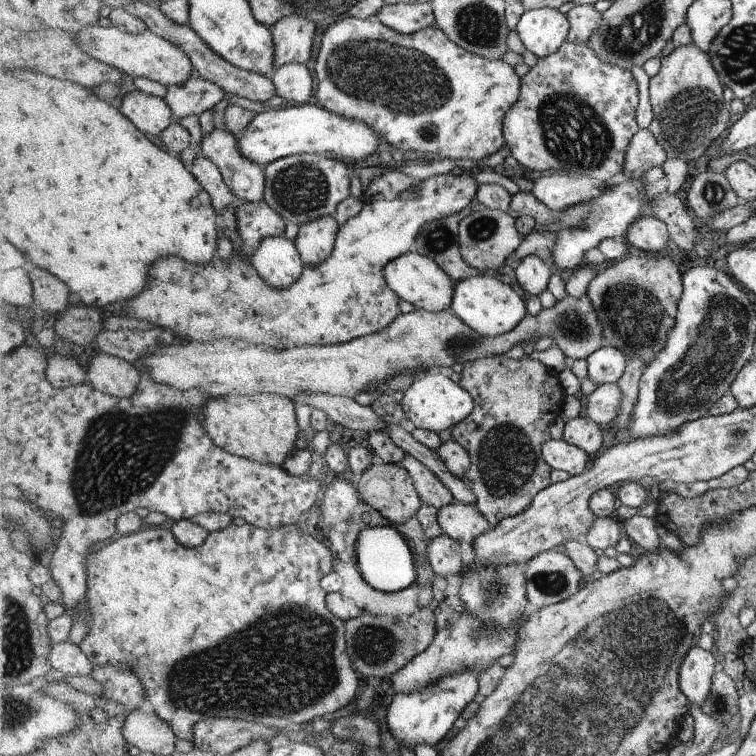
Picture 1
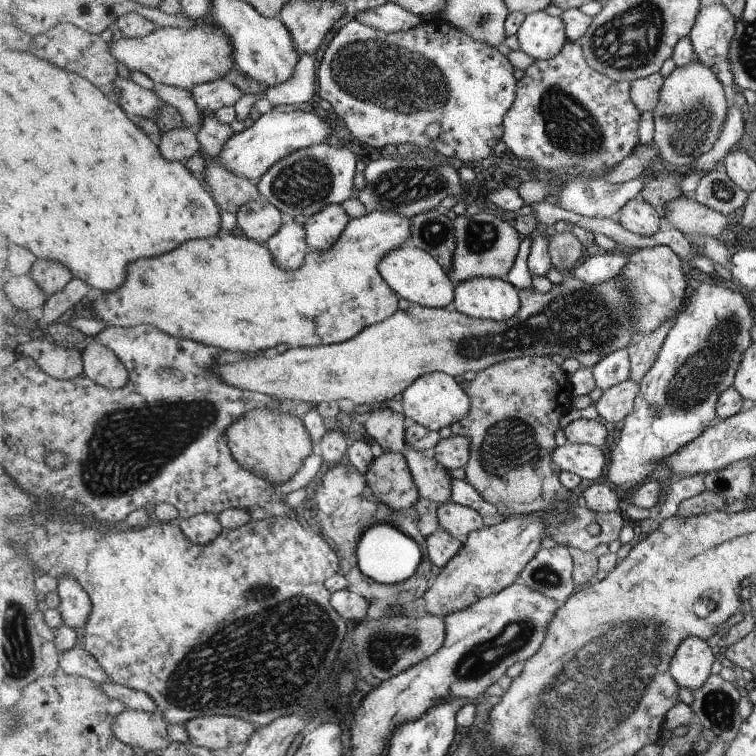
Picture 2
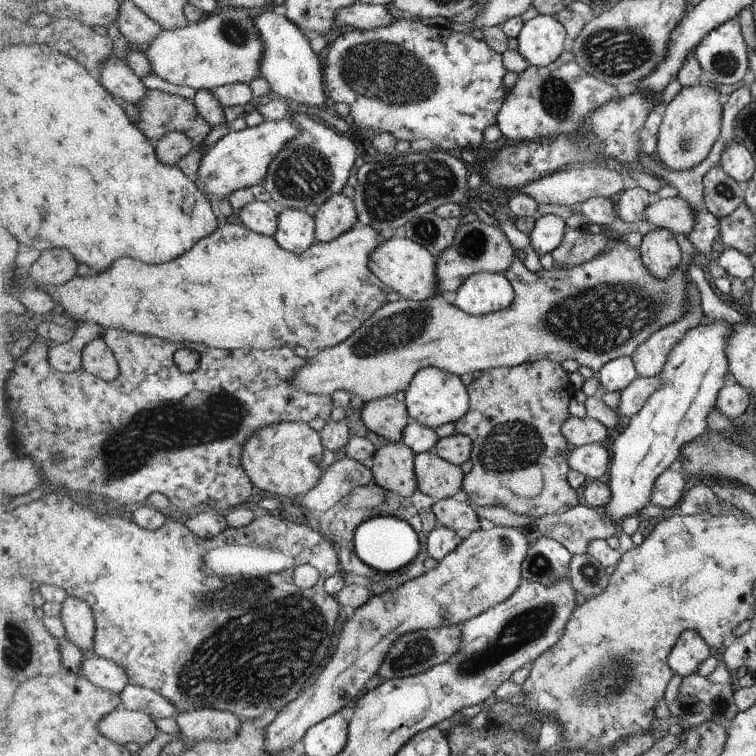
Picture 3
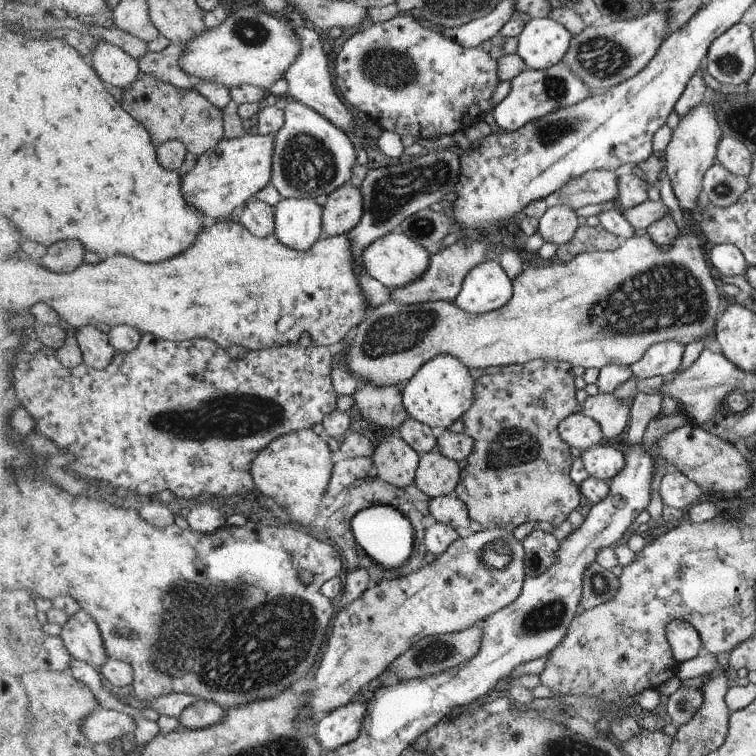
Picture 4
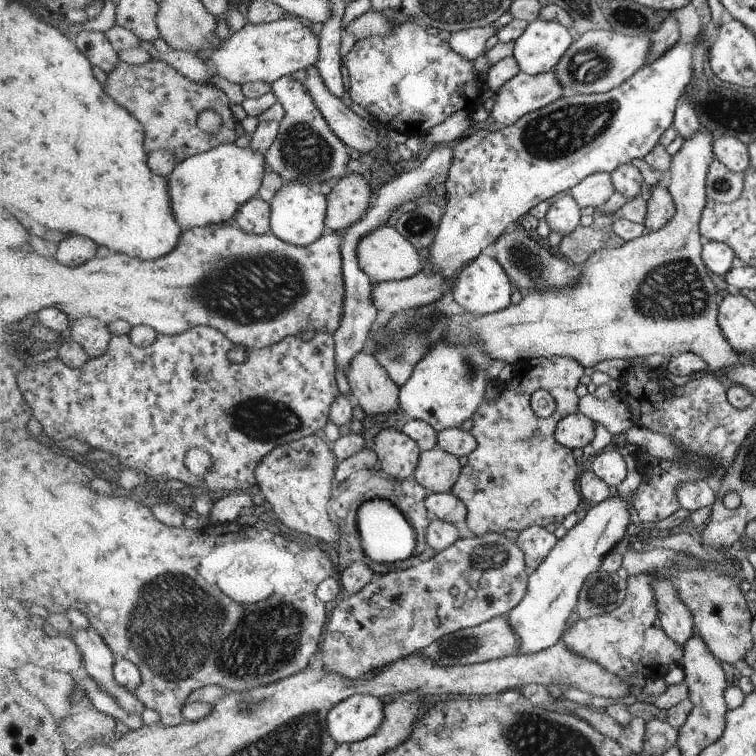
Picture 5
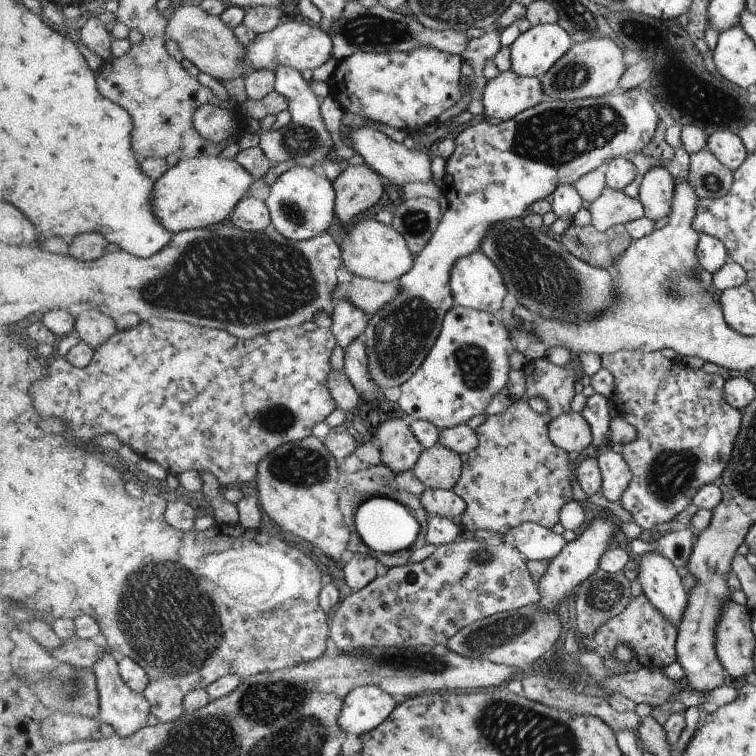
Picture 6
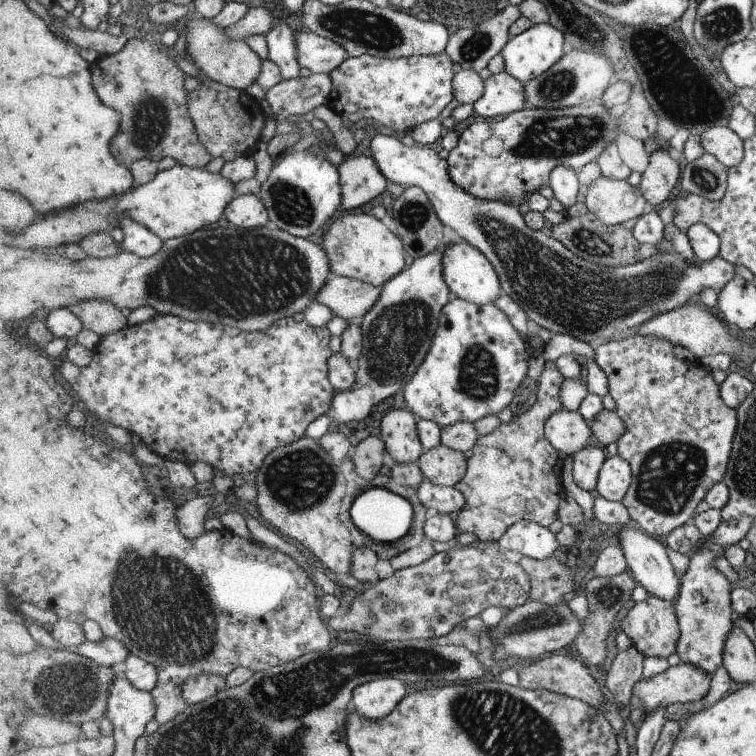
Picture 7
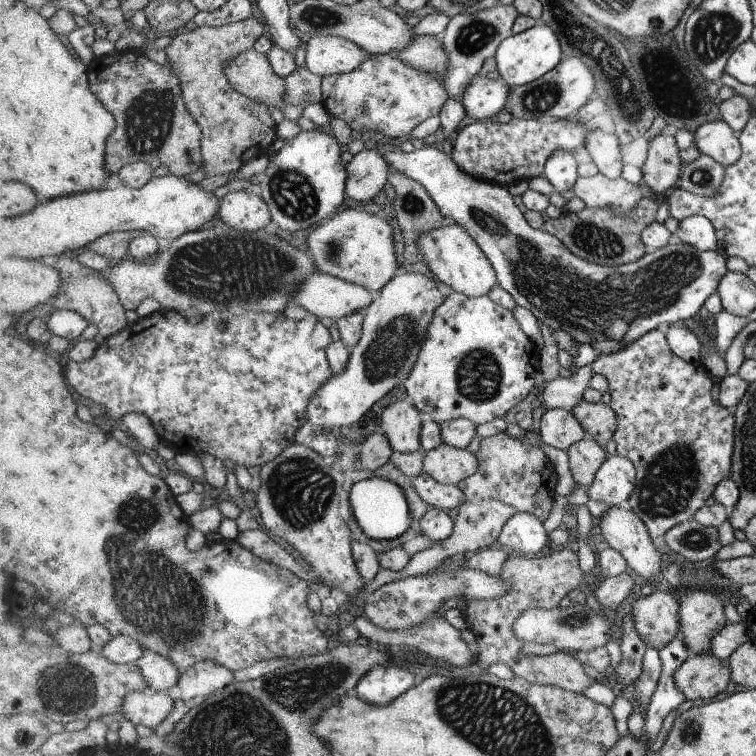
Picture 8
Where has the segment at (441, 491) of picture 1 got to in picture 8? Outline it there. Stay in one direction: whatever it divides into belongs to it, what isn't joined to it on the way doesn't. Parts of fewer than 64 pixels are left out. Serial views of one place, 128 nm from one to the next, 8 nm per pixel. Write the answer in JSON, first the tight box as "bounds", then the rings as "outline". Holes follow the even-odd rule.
{"bounds":[423,442,480,485],"outline":[[[442,442],[436,449],[426,452],[423,472],[443,485],[457,485],[477,472],[480,460],[468,449]]]}

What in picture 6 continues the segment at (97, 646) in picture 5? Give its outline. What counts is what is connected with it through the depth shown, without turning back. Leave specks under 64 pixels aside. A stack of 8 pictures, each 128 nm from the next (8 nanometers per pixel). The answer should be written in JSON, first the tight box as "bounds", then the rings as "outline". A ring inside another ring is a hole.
{"bounds":[95,652,153,738],"outline":[[[113,652],[107,654],[95,666],[97,677],[99,678],[99,689],[101,690],[100,718],[103,722],[111,724],[116,730],[116,734],[122,738],[132,738],[137,732],[148,726],[148,716],[153,714],[153,706],[145,693],[135,691],[121,673],[120,657]]]}

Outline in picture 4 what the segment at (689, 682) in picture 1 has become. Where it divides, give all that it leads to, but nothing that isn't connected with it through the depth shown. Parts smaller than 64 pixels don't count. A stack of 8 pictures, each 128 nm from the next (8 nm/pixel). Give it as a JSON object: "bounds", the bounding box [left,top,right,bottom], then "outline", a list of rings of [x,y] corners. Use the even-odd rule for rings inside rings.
{"bounds":[668,619,704,664],"outline":[[[682,619],[672,622],[668,628],[670,646],[679,664],[704,653],[701,635],[695,627]]]}

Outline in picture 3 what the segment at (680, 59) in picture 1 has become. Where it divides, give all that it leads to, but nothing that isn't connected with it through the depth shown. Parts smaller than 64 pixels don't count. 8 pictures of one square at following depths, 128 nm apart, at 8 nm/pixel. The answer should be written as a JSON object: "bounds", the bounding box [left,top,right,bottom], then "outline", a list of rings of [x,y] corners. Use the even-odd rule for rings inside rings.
{"bounds":[657,85,722,171],"outline":[[[706,85],[682,87],[680,94],[667,106],[659,129],[657,151],[664,167],[670,171],[695,171],[721,137],[722,106],[718,92]]]}

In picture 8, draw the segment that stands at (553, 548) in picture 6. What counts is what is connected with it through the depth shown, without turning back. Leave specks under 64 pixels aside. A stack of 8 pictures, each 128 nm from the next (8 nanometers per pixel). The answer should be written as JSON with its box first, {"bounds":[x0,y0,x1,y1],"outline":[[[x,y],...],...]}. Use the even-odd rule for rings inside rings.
{"bounds":[497,513,548,554],"outline":[[[516,513],[505,522],[497,540],[513,554],[538,554],[548,544],[548,531],[534,514]]]}

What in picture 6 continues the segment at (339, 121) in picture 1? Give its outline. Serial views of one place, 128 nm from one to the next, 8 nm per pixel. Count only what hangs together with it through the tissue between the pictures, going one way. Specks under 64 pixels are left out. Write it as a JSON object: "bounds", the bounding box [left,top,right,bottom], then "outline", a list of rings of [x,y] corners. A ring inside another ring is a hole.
{"bounds":[153,156,256,235],"outline":[[[201,156],[180,162],[172,167],[160,180],[156,181],[153,190],[153,209],[165,227],[174,235],[184,231],[205,229],[232,218],[242,199],[249,196],[250,185],[256,179],[250,176],[238,159],[224,159],[219,157]]]}

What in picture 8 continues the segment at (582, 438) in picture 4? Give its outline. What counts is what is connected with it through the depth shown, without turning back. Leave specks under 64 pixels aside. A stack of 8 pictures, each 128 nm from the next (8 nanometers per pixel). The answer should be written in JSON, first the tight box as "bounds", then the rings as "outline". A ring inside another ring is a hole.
{"bounds":[540,409,586,451],"outline":[[[548,409],[540,420],[541,442],[555,449],[566,451],[586,437],[583,426],[568,409]]]}

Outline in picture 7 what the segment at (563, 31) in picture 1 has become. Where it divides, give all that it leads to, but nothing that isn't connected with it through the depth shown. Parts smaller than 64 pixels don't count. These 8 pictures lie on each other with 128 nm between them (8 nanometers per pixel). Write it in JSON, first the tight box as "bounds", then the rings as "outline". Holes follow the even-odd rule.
{"bounds":[502,23,564,84],"outline":[[[536,23],[502,49],[505,71],[522,84],[540,77],[561,60],[564,36],[548,23]]]}

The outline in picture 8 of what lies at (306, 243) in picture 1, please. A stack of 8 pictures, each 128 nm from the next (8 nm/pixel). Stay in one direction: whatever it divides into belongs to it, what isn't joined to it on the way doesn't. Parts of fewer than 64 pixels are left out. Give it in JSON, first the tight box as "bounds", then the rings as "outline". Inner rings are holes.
{"bounds":[345,149,388,201],"outline":[[[362,149],[346,166],[345,196],[350,200],[374,201],[374,196],[386,186],[388,162],[376,149]]]}

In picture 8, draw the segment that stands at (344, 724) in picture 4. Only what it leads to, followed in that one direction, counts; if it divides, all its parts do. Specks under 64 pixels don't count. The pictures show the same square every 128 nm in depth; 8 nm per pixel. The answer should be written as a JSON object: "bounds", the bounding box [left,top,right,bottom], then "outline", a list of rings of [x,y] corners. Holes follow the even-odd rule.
{"bounds":[353,663,416,705],"outline":[[[392,663],[386,668],[378,666],[368,672],[366,676],[362,677],[361,680],[357,682],[357,686],[353,690],[353,693],[366,702],[375,705],[385,705],[391,700],[394,700],[394,697],[400,696],[409,688],[412,688],[414,682],[416,682],[416,675],[413,670],[411,671],[406,667],[401,667],[400,665]]]}

